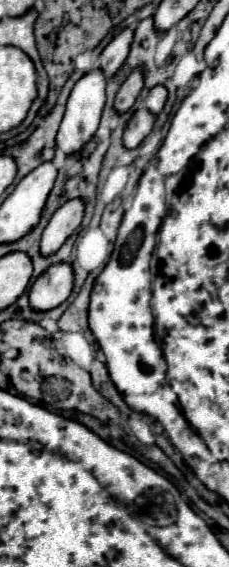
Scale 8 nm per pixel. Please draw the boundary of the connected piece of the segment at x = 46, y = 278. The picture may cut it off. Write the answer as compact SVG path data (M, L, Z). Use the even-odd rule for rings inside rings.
M70 263L52 265L30 287L30 293L28 293L30 307L34 311L50 311L58 307L68 299L72 291L72 283L74 283L74 273Z

